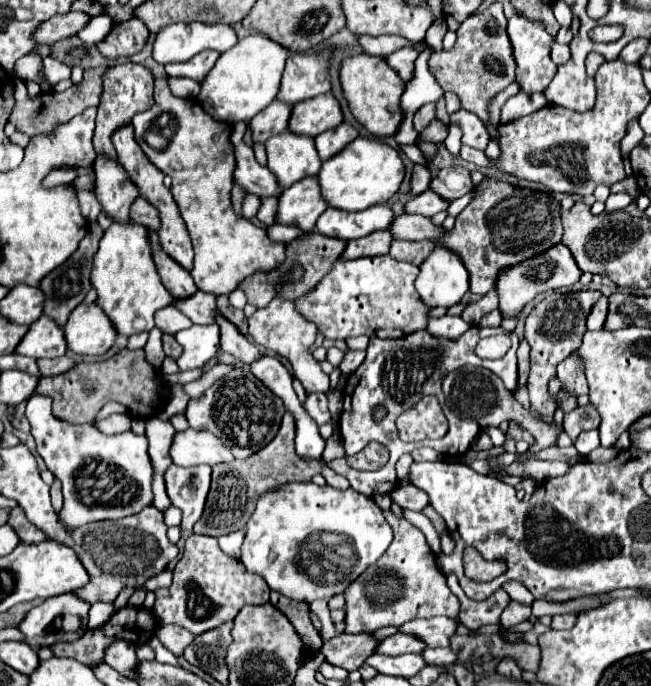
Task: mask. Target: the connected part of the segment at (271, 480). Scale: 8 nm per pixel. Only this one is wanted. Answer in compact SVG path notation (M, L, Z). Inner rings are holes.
M287 412L283 416L283 422L281 422L281 428L279 428L277 436L263 450L259 450L257 454L253 454L253 456L249 456L245 460L231 460L231 462L217 464L213 468L213 482L211 482L209 498L207 498L207 504L205 504L205 514L195 524L193 532L219 538L223 534L231 534L231 532L243 530L247 520L249 520L249 516L255 510L255 502L257 502L259 494L263 494L265 490L275 488L279 484L285 484L289 480L303 480L303 482L311 480L315 474L323 474L327 484L333 486L333 488L341 488L341 490L349 488L349 480L341 478L327 464L311 464L309 460L303 460L303 458L299 458L295 454L295 446L293 446L293 416Z

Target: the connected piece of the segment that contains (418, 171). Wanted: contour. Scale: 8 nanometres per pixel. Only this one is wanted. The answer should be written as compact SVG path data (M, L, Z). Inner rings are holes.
M415 164L413 166L413 178L411 178L411 194L417 196L417 194L425 192L429 188L429 180L431 180L429 168L421 166L421 164Z

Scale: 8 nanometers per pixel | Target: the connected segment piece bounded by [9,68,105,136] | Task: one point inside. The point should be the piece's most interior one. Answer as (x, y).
(38, 114)

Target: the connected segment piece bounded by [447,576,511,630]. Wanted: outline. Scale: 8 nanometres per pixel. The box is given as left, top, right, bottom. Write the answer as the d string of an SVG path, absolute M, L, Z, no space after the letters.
M447 576L447 586L449 590L459 598L461 602L461 612L459 612L459 618L461 622L469 628L469 630L479 630L481 626L487 626L487 624L499 624L499 616L501 612L509 606L511 598L509 594L501 588L497 590L491 598L487 600L471 600L463 588L459 586L457 578L455 576Z

